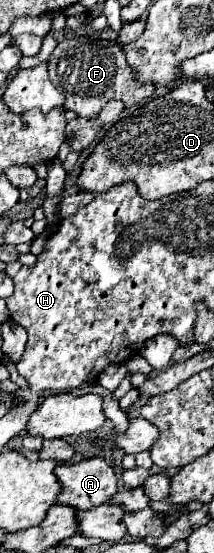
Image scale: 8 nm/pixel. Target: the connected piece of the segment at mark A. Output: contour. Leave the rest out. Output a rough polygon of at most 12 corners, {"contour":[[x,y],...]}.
{"contour":[[103,458],[57,464],[57,504],[89,510],[117,492]]}

